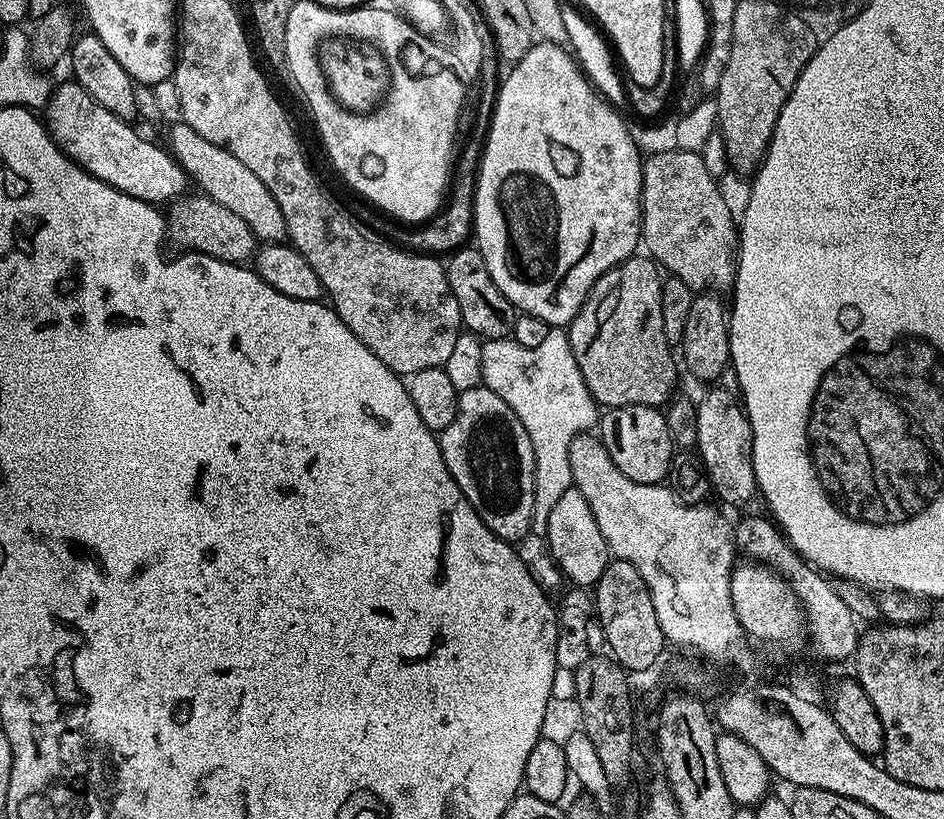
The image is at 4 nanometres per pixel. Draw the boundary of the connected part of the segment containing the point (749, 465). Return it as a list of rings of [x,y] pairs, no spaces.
[[[714,386],[714,388],[708,391],[703,398],[700,398],[697,401],[696,413],[698,414],[697,425],[695,427],[696,432],[696,452],[700,462],[704,466],[705,475],[709,485],[712,486],[717,494],[717,496],[724,502],[728,504],[744,504],[746,503],[752,496],[756,496],[758,489],[756,486],[756,475],[754,474],[753,462],[752,462],[752,427],[749,424],[748,415],[744,411],[741,403],[737,400],[737,397],[733,394],[733,396],[726,390],[722,388],[716,388],[720,386]]]

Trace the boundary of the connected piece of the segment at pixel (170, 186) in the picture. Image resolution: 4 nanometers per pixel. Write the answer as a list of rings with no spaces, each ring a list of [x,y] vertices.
[[[57,83],[46,105],[47,112],[46,127],[52,141],[94,178],[153,206],[165,205],[166,200],[172,202],[185,195],[184,187],[190,184],[190,178],[180,169],[180,163],[172,158],[171,151],[139,136],[125,117],[115,116],[106,110],[106,106],[86,94],[81,84]]]

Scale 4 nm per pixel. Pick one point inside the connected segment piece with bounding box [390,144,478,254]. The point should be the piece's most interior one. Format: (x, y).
(445, 232)

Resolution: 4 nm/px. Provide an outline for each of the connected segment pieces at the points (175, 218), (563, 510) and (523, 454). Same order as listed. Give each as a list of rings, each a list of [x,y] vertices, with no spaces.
[[[203,194],[185,195],[177,199],[166,212],[168,232],[176,244],[181,244],[181,249],[201,252],[210,258],[218,258],[222,262],[231,264],[244,264],[251,261],[258,251],[258,241],[255,234],[234,214],[234,210],[226,210],[226,206],[218,206],[209,196]]]
[[[575,486],[568,488],[566,493],[558,498],[554,509],[550,510],[550,518],[547,519],[547,530],[544,535],[548,539],[557,569],[578,585],[575,587],[590,588],[600,580],[612,555],[594,519],[589,502]]]
[[[477,386],[467,389],[460,393],[454,422],[450,422],[450,426],[445,432],[439,433],[438,439],[442,458],[454,478],[454,482],[458,482],[462,494],[466,494],[466,498],[472,503],[474,510],[482,518],[482,522],[486,522],[488,529],[498,538],[509,542],[519,542],[529,535],[532,532],[532,515],[534,514],[534,470],[536,467],[534,466],[534,446],[530,446],[530,434],[526,434],[526,426],[522,426],[522,422],[518,422],[518,414],[514,414],[514,410],[510,410],[510,406],[506,402],[502,402],[502,398],[498,398],[498,394],[494,394],[489,388]]]

